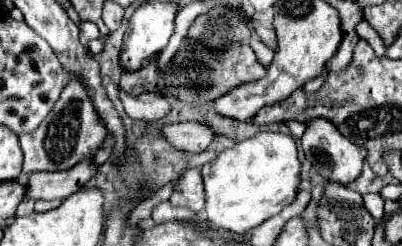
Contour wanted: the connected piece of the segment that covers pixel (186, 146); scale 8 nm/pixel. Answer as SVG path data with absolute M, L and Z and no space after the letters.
M173 123L161 127L161 137L169 141L177 151L201 153L215 139L215 133L201 123Z

